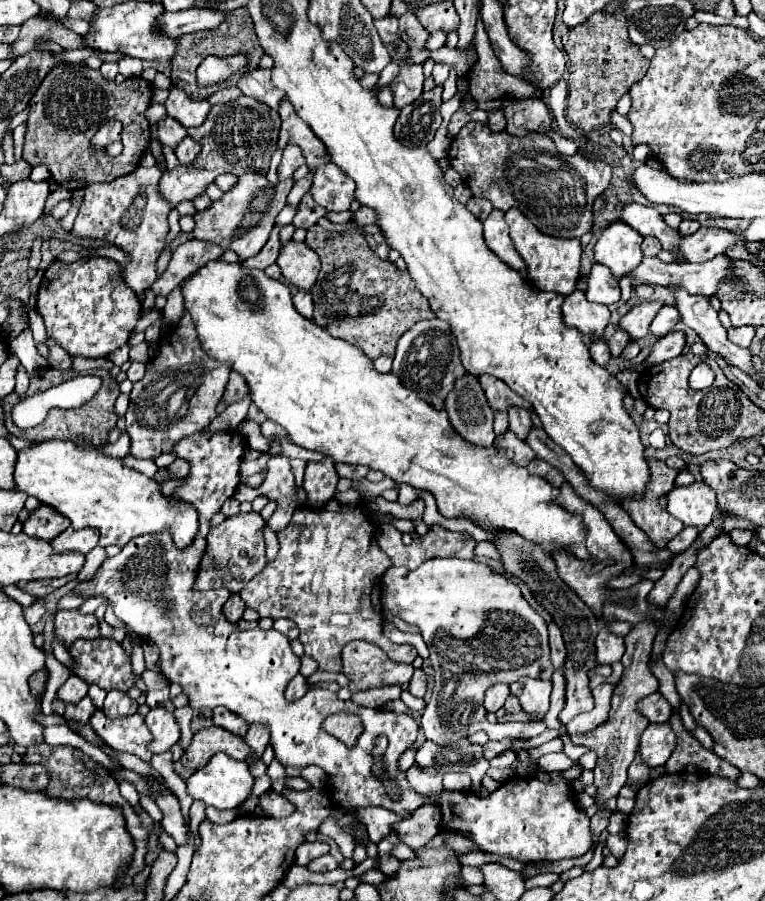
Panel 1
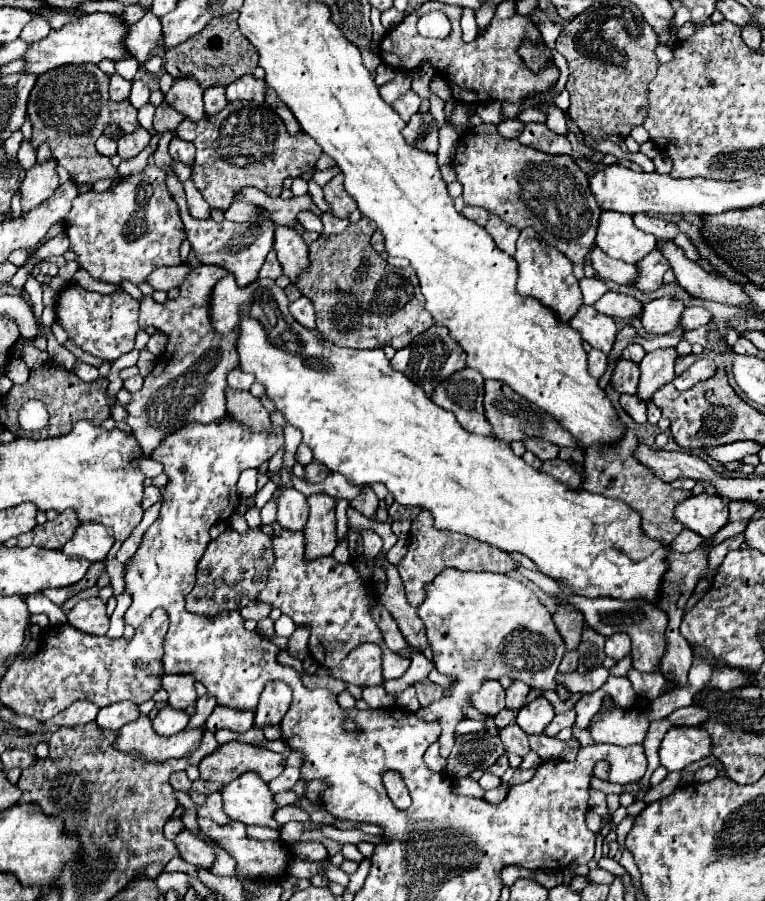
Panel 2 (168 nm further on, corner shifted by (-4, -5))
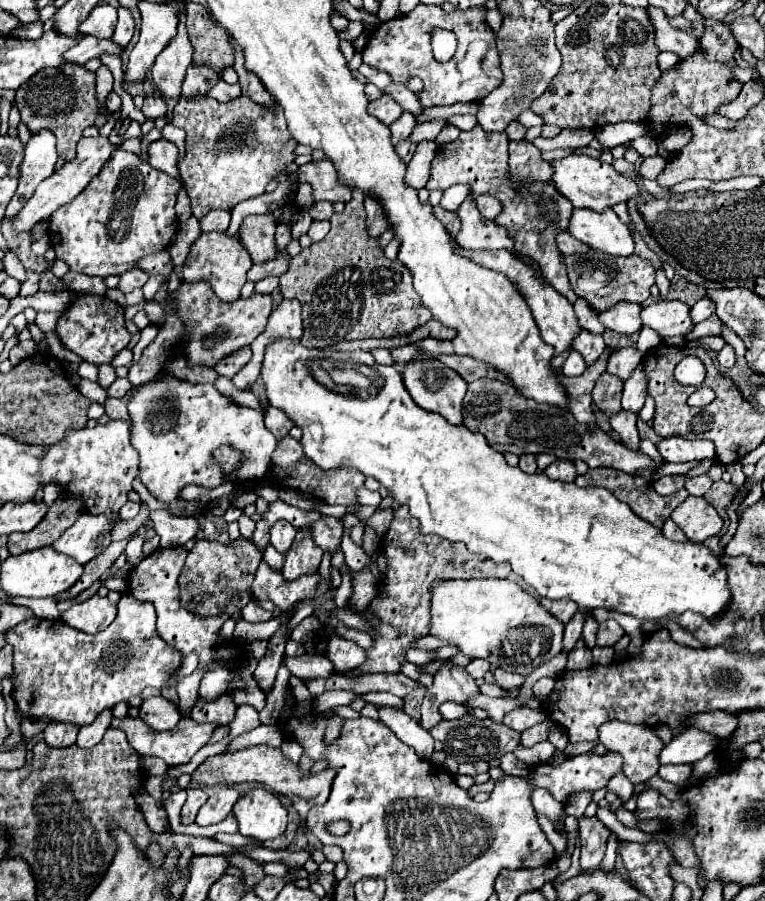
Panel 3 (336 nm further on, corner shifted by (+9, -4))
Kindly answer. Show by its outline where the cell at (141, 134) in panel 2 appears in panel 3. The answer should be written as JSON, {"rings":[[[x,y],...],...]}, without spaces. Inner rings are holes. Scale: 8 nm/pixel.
{"rings":[[[115,150],[101,174],[77,198],[51,216],[51,246],[71,270],[87,276],[123,274],[147,254],[165,250],[177,228],[175,200],[181,182],[151,168],[137,154]]]}

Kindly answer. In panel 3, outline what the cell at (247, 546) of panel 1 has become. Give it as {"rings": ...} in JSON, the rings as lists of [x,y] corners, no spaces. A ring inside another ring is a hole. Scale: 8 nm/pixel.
{"rings":[[[239,538],[229,546],[223,546],[219,542],[199,540],[195,548],[187,554],[185,566],[179,576],[181,604],[199,616],[217,616],[217,614],[239,616],[243,606],[247,606],[247,602],[253,600],[251,582],[255,578],[255,570],[261,560],[263,554],[247,538]]]}

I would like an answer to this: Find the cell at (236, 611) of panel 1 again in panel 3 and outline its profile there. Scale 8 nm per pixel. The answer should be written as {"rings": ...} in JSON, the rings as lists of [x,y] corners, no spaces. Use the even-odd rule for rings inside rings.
{"rings":[[[251,600],[251,602],[241,610],[241,618],[247,620],[247,622],[265,622],[265,620],[271,620],[271,618],[273,618],[273,612],[263,610],[261,606],[255,604],[255,600]]]}

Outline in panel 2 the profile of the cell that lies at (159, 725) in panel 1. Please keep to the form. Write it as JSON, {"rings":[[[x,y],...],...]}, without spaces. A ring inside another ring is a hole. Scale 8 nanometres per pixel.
{"rings":[[[164,707],[158,711],[158,715],[152,719],[152,725],[154,725],[154,731],[158,735],[164,735],[164,737],[170,737],[170,735],[176,735],[180,733],[182,729],[186,729],[188,725],[188,713],[186,711],[176,711],[172,707]]]}

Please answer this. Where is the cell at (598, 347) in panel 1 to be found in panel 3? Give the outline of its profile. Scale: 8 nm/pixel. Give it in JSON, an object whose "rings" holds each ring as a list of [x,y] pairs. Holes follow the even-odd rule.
{"rings":[[[573,350],[573,352],[567,356],[567,360],[565,360],[561,372],[563,372],[565,376],[581,376],[583,370],[585,370],[583,358],[581,358],[581,354],[577,354],[577,352]]]}

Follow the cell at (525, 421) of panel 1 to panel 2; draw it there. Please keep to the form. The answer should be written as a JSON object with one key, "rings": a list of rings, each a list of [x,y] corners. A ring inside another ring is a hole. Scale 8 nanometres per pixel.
{"rings":[[[524,439],[522,443],[524,443],[524,447],[528,451],[532,451],[542,461],[558,457],[558,447],[552,445],[552,443],[548,443],[548,441],[544,441],[544,439]]]}

